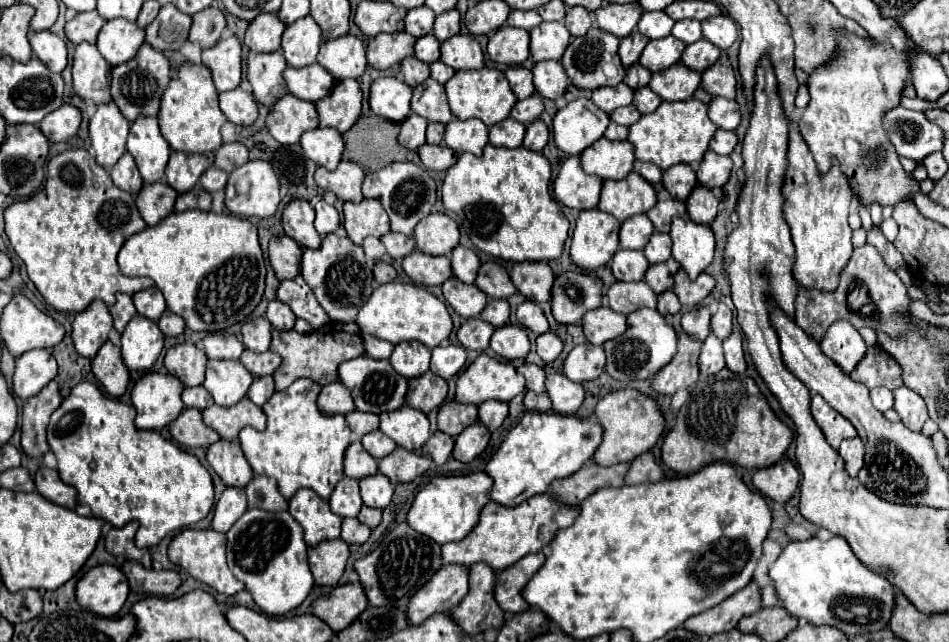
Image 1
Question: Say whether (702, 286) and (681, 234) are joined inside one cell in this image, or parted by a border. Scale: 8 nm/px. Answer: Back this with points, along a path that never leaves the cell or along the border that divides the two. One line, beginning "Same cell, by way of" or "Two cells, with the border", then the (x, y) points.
Two cells, with the border (681, 267), (682, 270), (685, 270), (685, 273), (688, 273), (688, 276), (691, 279), (696, 279), (702, 272), (707, 271)

